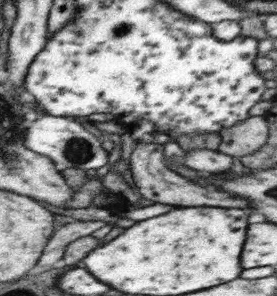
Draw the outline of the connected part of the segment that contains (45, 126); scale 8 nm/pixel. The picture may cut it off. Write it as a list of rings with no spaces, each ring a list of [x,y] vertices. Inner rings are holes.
[[[45,115],[29,123],[24,137],[24,146],[47,156],[58,170],[64,169],[99,169],[103,166],[109,166],[112,161],[112,155],[102,147],[100,139],[94,137],[92,133],[86,131],[78,120],[66,116]]]

